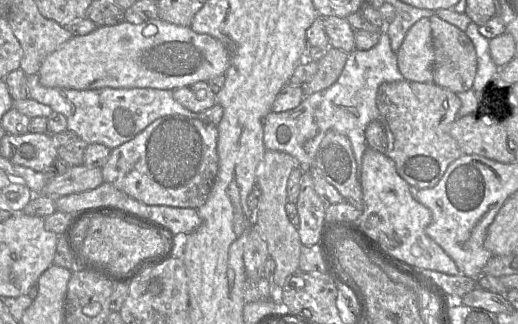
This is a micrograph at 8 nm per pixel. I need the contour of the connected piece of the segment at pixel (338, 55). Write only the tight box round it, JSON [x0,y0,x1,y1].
[302,47,348,96]

